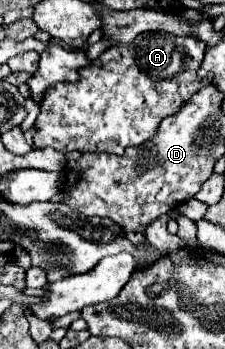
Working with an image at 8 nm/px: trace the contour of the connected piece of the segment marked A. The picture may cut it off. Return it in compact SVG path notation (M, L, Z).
M141 33L129 45L115 45L101 53L101 57L87 67L79 69L81 79L77 83L53 85L47 91L45 105L35 121L37 133L33 137L35 147L53 147L61 153L81 151L105 151L113 155L123 155L131 145L141 145L153 137L159 123L177 113L185 101L189 101L207 83L197 77L197 69L203 61L207 45L193 37L173 37L169 33Z

